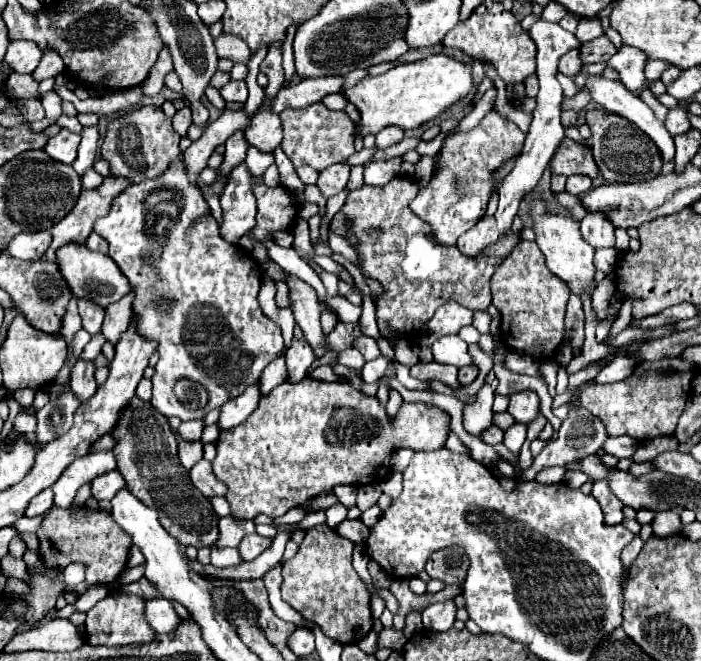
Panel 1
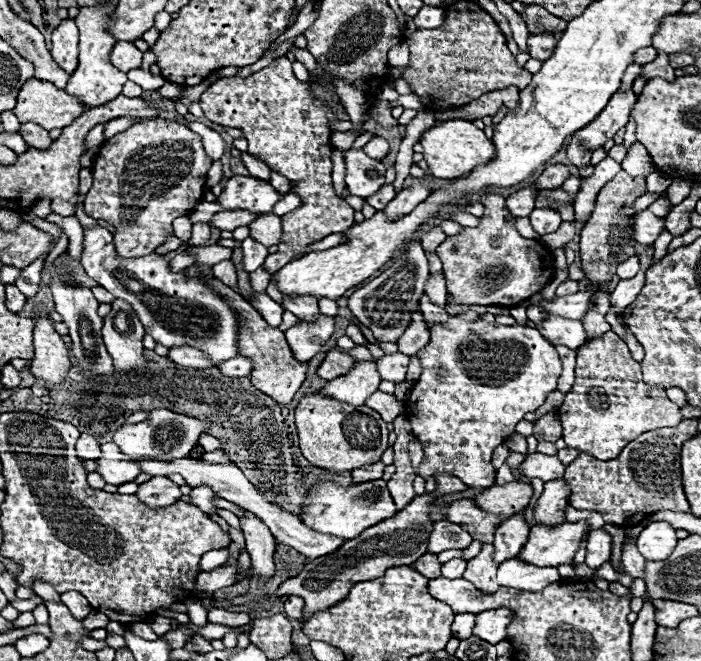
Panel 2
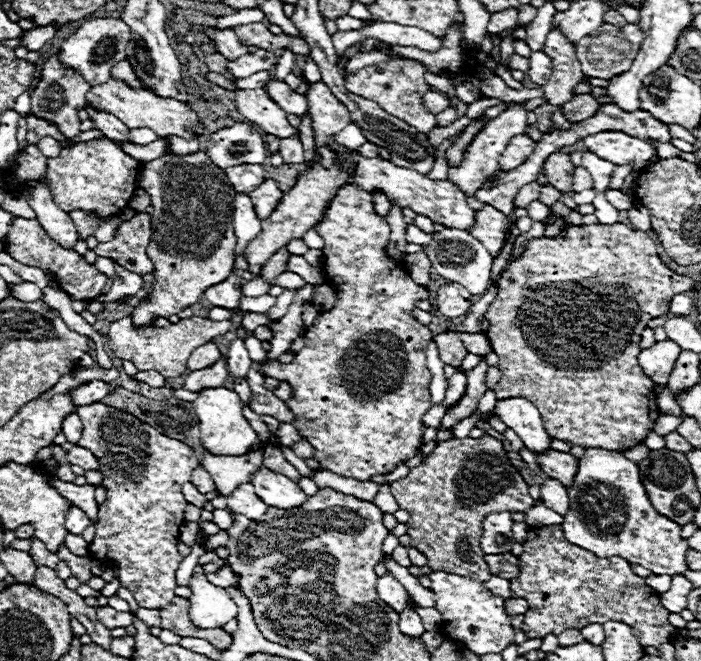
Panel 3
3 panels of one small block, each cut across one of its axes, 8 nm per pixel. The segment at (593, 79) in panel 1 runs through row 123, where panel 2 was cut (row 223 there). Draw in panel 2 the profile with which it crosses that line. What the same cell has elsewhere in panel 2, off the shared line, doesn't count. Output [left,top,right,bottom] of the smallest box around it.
[632,210,664,244]

